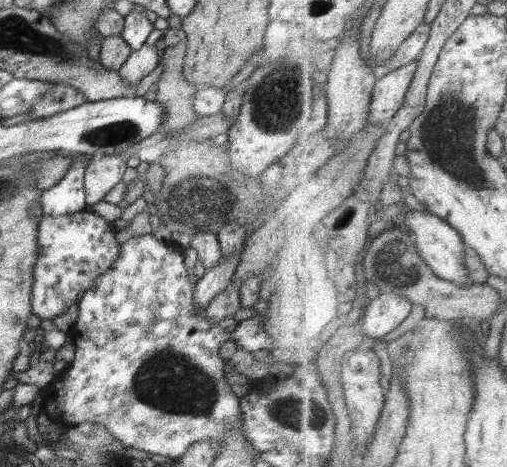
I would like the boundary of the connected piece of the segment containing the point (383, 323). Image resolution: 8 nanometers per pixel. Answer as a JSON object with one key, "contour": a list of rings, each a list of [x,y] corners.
{"contour":[[[381,292],[374,301],[368,301],[362,320],[369,342],[382,339],[398,329],[412,315],[414,304],[405,295],[386,292]]]}

